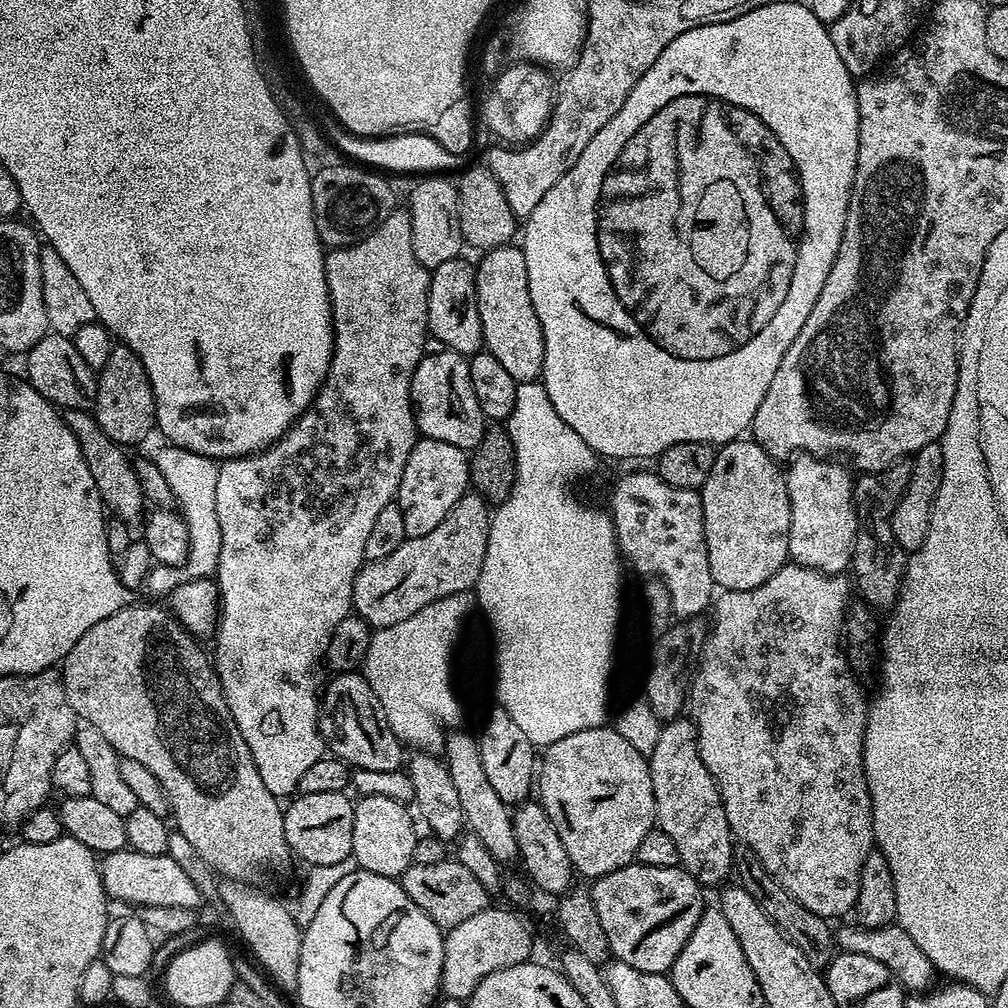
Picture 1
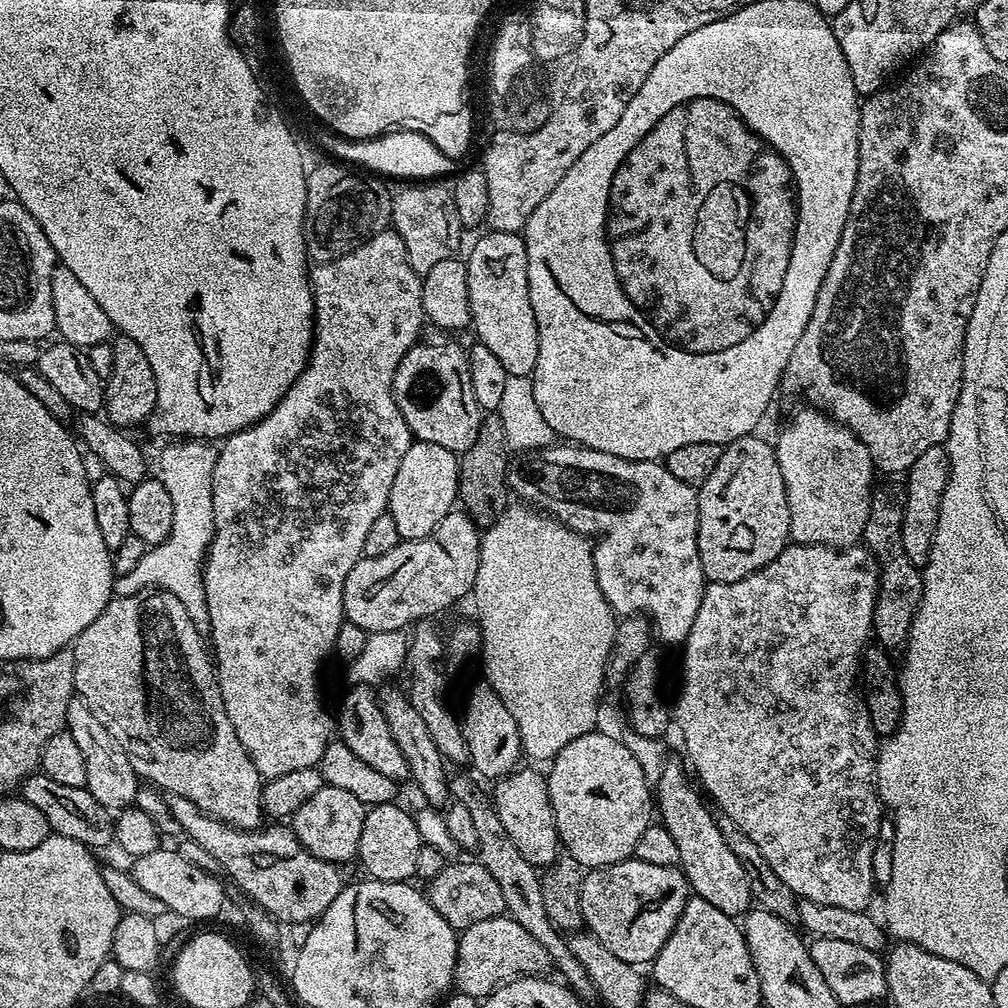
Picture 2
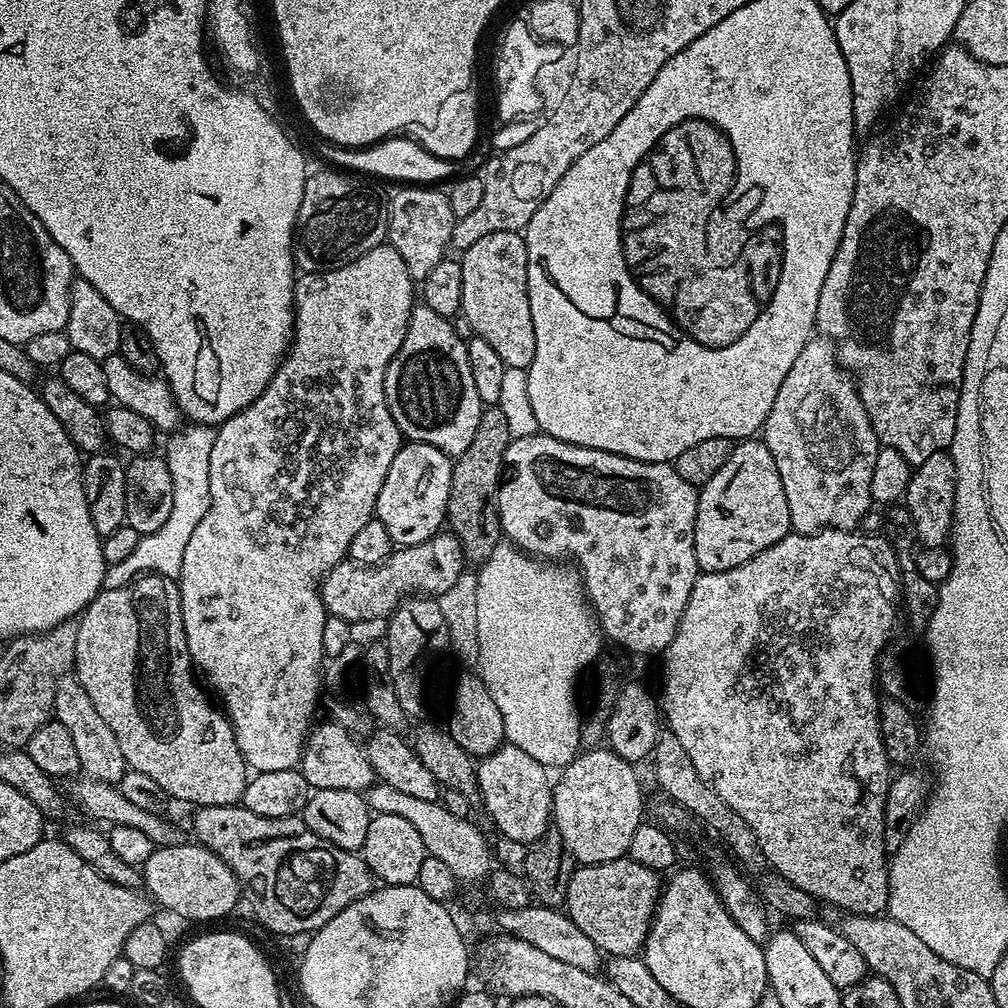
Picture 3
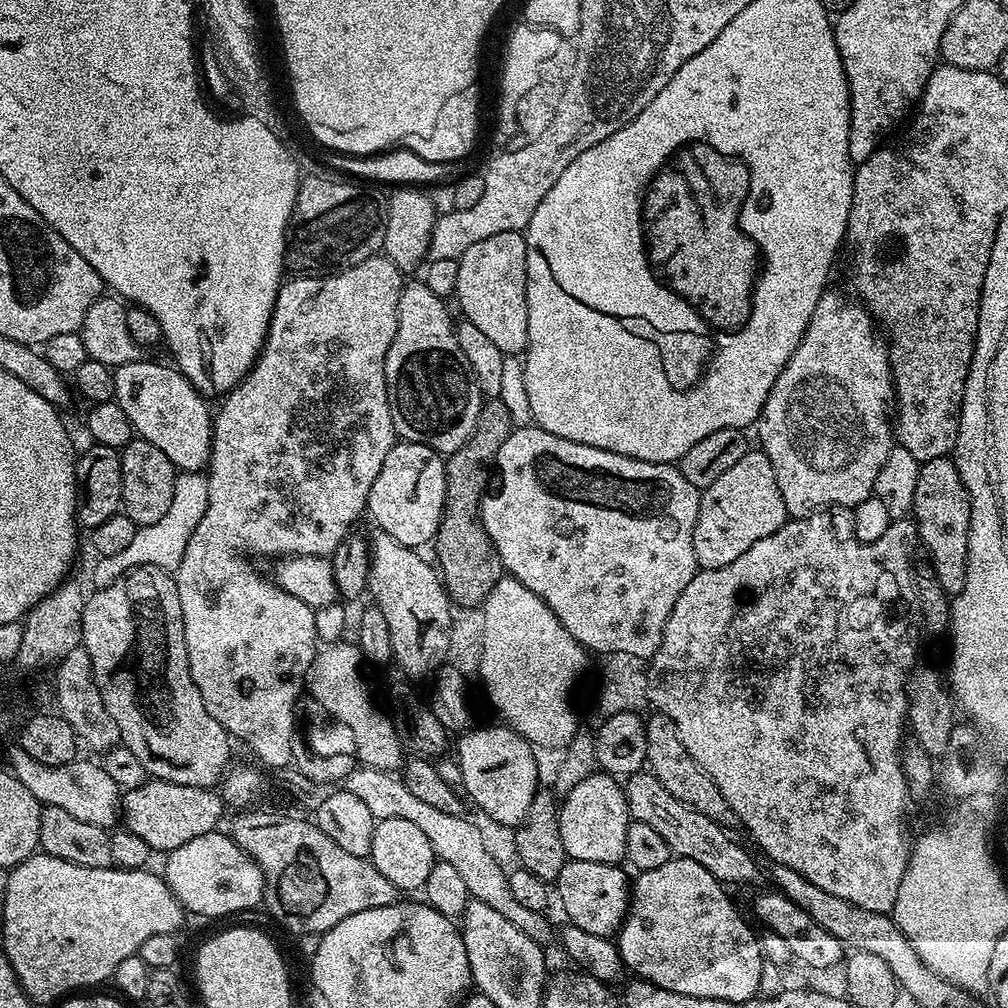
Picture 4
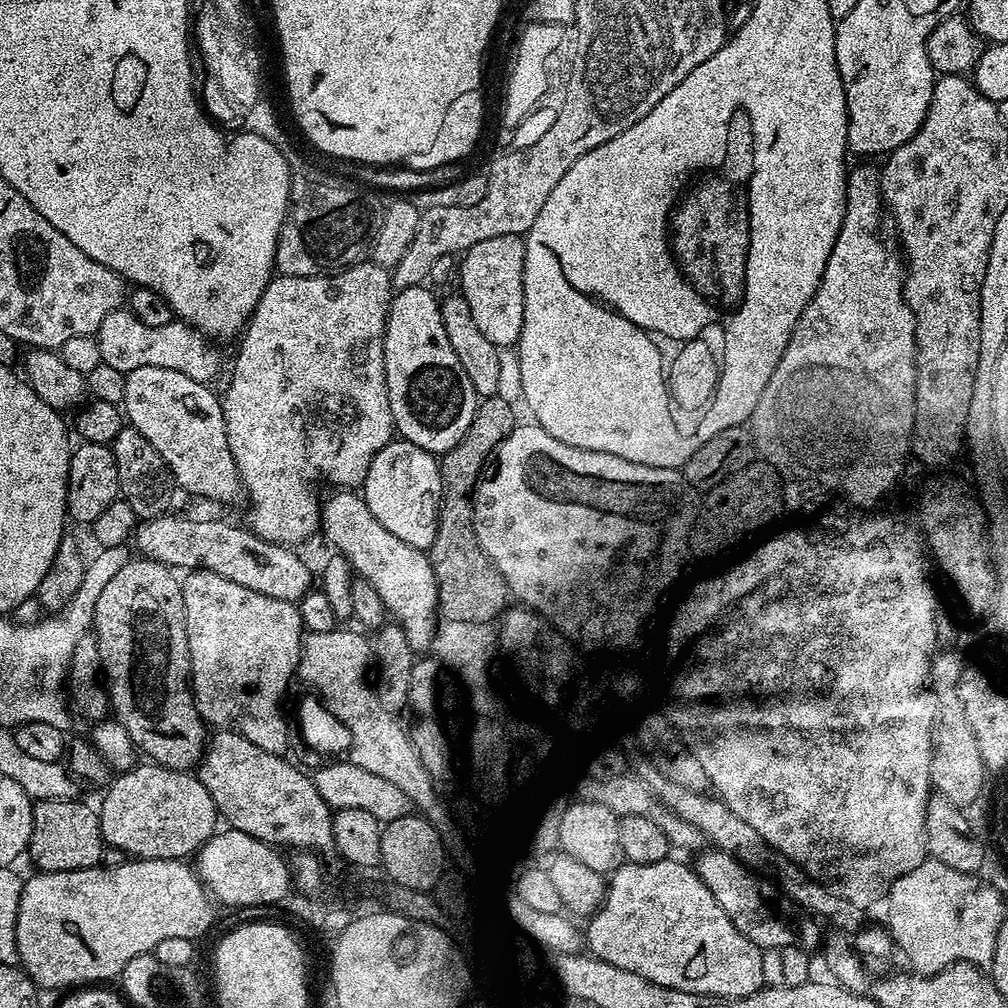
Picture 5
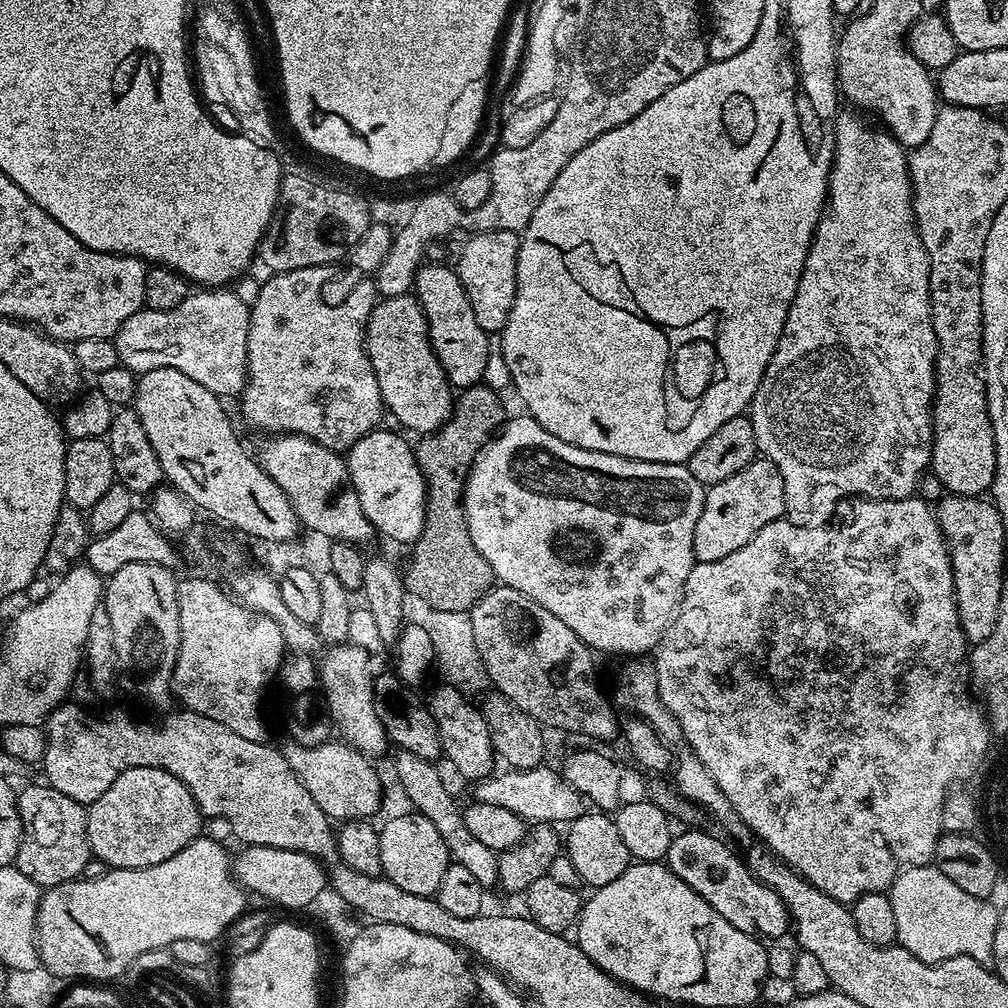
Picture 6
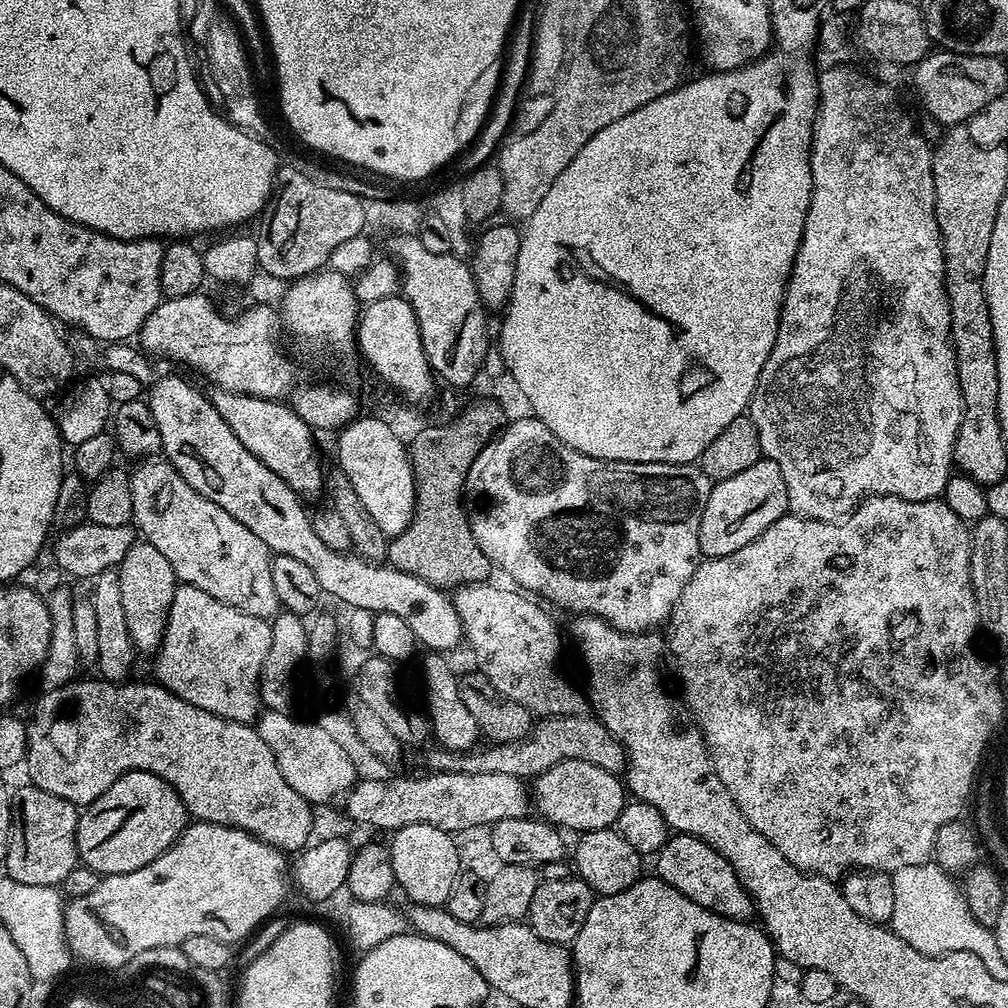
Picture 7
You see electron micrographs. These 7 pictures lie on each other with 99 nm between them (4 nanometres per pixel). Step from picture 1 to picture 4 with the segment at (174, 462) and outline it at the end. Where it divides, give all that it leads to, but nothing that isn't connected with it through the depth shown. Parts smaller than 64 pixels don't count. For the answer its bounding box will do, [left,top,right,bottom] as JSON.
[90,470,210,589]

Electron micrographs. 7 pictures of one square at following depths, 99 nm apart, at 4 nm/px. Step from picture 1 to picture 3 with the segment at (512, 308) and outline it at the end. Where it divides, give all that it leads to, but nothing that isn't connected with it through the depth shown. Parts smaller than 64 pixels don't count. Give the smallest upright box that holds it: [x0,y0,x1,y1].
[459,232,534,368]

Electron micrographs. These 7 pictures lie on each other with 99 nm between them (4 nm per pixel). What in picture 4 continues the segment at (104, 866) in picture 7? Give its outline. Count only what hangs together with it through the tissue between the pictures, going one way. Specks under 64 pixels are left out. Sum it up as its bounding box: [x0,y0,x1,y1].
[121,779,226,852]

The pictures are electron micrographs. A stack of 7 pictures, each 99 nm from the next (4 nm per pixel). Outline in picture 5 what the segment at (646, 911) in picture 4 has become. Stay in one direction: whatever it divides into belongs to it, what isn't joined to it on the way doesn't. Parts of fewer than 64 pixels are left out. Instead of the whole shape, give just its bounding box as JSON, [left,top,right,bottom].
[586,858,765,996]

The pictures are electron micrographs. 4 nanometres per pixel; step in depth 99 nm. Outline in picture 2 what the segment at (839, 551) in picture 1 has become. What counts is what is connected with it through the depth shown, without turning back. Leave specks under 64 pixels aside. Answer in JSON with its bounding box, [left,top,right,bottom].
[774,407,874,548]

